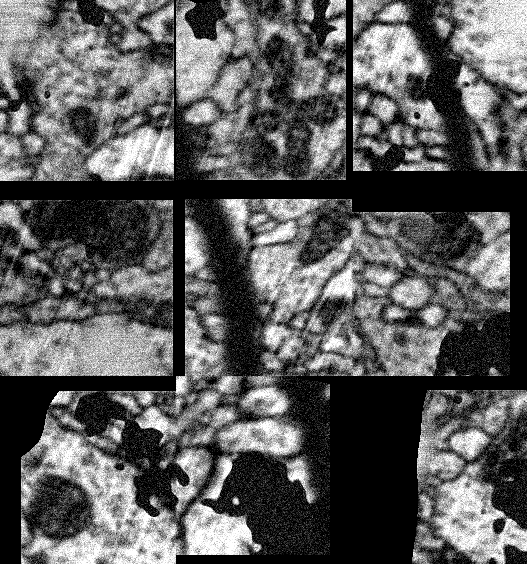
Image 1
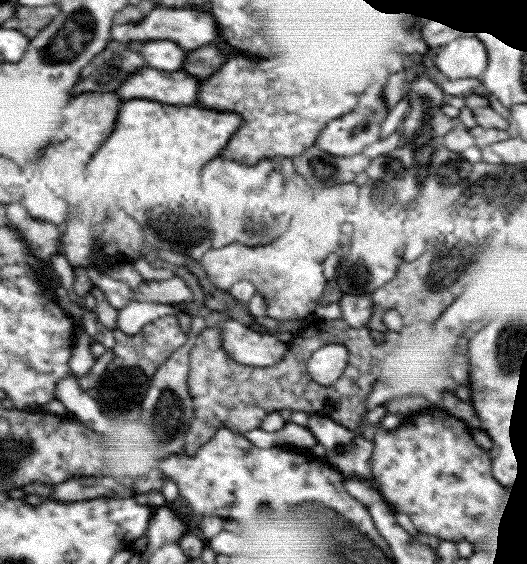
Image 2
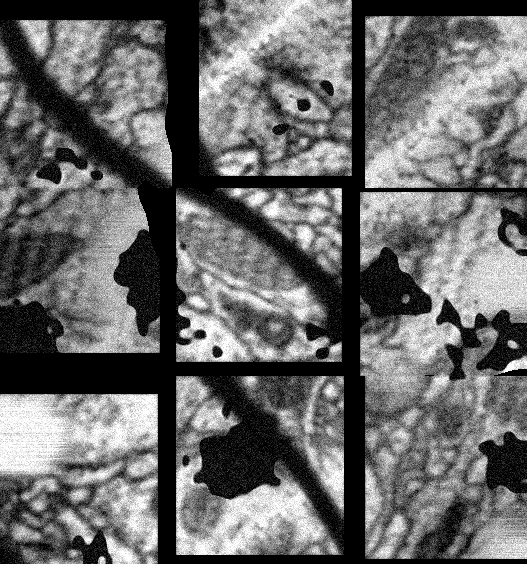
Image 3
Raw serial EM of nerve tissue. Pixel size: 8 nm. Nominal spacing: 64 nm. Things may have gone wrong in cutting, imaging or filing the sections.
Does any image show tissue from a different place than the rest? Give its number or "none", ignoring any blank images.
none

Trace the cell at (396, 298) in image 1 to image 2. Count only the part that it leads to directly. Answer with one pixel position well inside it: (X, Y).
(174, 291)

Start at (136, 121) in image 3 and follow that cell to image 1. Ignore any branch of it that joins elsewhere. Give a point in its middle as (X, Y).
(469, 443)

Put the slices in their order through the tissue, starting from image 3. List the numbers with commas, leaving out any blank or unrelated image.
3, 2, 1

